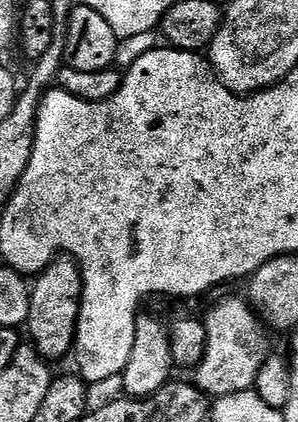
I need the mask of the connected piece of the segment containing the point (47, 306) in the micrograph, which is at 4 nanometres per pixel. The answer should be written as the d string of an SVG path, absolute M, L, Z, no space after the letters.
M68 255L53 260L45 270L39 272L30 290L28 318L24 325L30 331L29 343L47 362L62 360L74 351L74 339L78 333L78 315L82 305L82 271L77 262Z

